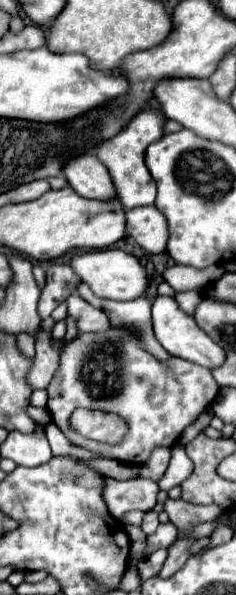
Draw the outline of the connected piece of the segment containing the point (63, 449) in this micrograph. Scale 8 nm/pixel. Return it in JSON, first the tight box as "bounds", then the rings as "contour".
{"bounds":[46,423,100,457],"contour":[[[54,423],[46,425],[46,437],[50,441],[52,447],[52,455],[60,457],[60,455],[74,455],[74,457],[100,457],[94,453],[86,453],[84,449],[78,449],[74,445],[70,445],[70,441],[66,441],[66,437],[62,437],[62,431],[54,429]]]}

